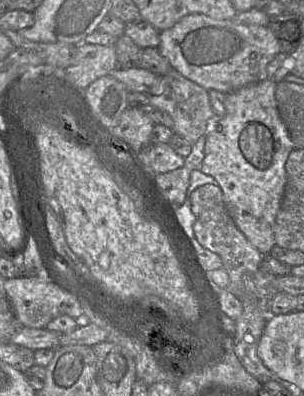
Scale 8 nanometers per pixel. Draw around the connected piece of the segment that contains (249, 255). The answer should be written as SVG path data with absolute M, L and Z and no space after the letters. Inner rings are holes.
M205 184L196 188L191 194L191 210L195 216L194 233L198 242L206 249L218 254L223 268L229 275L229 284L225 289L240 301L243 300L245 286L242 280L244 273L256 272L264 255L247 240L229 215L221 188L215 184Z

